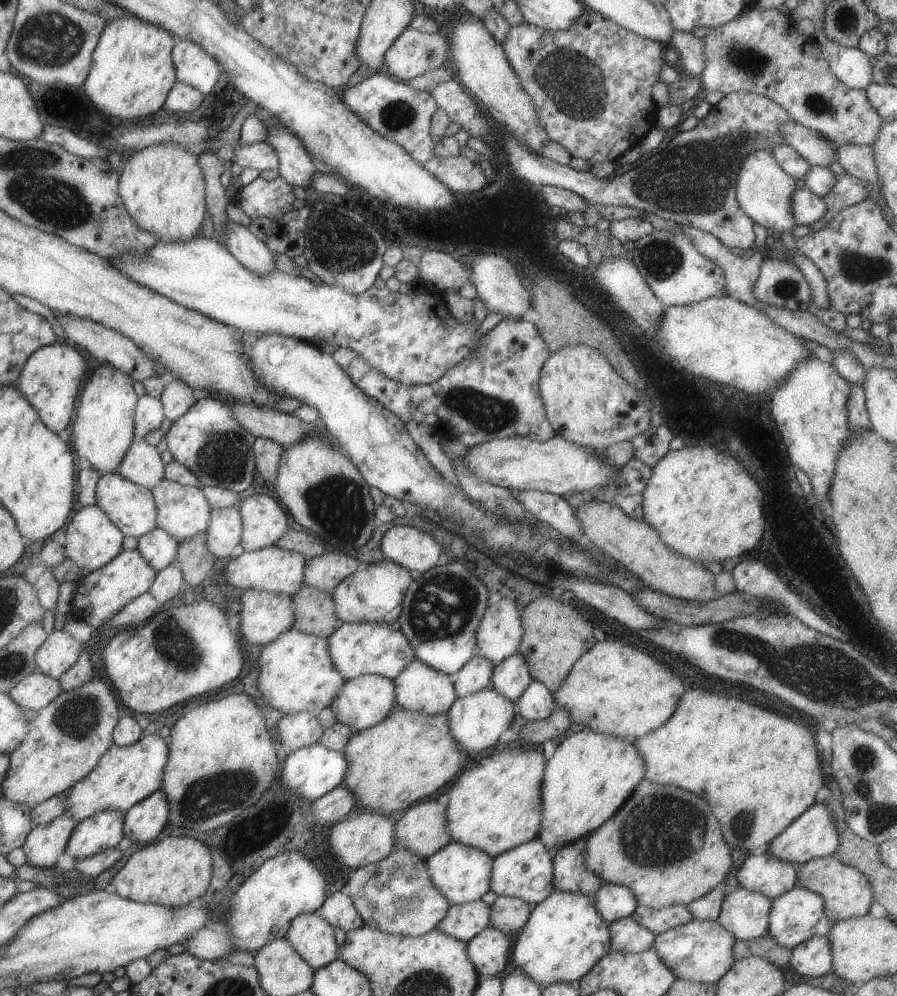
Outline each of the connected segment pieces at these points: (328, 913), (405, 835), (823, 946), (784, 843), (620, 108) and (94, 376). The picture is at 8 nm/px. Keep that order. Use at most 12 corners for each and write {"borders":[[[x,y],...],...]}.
{"borders":[[[340,891],[327,898],[323,918],[348,932],[365,926]],[[418,802],[396,824],[396,847],[427,859],[452,838],[446,806]],[[828,936],[796,945],[790,966],[802,978],[832,973]],[[814,804],[767,852],[794,862],[832,856],[840,834],[826,804]],[[586,8],[502,46],[549,141],[617,163],[665,46]],[[105,362],[80,394],[71,446],[101,475],[136,440],[139,398]]]}

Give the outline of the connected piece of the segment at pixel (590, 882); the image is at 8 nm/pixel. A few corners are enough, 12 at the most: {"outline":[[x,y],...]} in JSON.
{"outline":[[588,837],[553,852],[555,890],[593,896],[584,862]]}

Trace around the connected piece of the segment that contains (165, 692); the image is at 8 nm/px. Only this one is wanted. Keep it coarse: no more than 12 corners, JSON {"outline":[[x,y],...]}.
{"outline":[[182,602],[104,648],[124,705],[154,714],[236,680],[226,610]]}

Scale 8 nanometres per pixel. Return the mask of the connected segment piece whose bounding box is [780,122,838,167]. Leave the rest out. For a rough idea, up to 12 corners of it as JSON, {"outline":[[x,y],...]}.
{"outline":[[782,122],[782,138],[811,166],[838,161],[837,148],[810,128]]}

